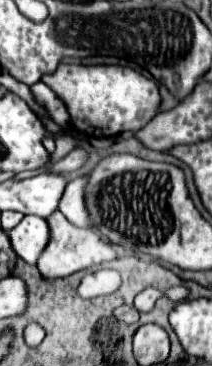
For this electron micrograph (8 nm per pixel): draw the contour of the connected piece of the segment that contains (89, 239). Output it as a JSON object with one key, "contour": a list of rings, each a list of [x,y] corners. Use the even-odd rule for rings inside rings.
{"contour":[[[55,210],[47,218],[47,224],[49,224],[49,242],[47,242],[45,250],[39,256],[41,260],[37,262],[41,274],[45,274],[47,278],[71,276],[73,272],[79,272],[79,270],[85,270],[85,268],[91,268],[91,266],[97,266],[101,262],[117,258],[111,244],[105,244],[93,230],[73,226],[59,210]]]}

